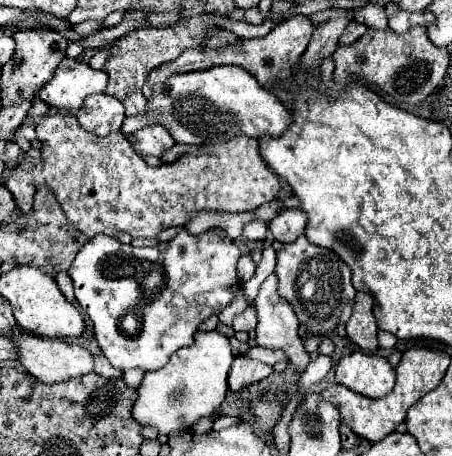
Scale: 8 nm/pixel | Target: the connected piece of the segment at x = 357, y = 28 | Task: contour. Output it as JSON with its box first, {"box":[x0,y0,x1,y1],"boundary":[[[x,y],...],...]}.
{"box":[339,18,367,44],"boundary":[[[353,18],[349,22],[349,26],[345,28],[345,34],[341,36],[341,42],[339,44],[353,44],[357,38],[361,38],[365,34],[365,30],[367,30],[367,26],[363,22],[359,22],[359,20]]]}

